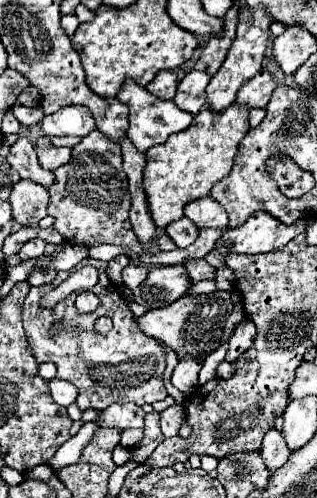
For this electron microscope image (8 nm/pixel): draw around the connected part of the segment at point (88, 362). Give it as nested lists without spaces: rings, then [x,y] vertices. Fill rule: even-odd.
[[[84,259],[83,265],[93,265],[100,273],[100,281],[94,285],[94,293],[100,297],[100,307],[94,313],[78,313],[74,307],[74,299],[76,293],[72,293],[68,299],[62,299],[56,303],[56,307],[50,311],[54,315],[48,315],[46,309],[42,309],[40,299],[42,295],[46,295],[50,289],[50,285],[42,285],[42,287],[32,287],[26,303],[24,303],[24,313],[22,313],[22,321],[24,321],[24,329],[28,335],[28,343],[34,351],[34,357],[38,363],[54,363],[58,369],[58,377],[64,381],[70,381],[74,385],[80,385],[82,389],[88,389],[90,393],[80,393],[76,405],[80,407],[80,411],[86,409],[106,409],[112,403],[136,403],[136,405],[144,405],[144,403],[156,403],[162,401],[168,393],[164,387],[164,351],[160,347],[160,343],[148,335],[144,335],[140,331],[140,325],[134,317],[134,313],[128,309],[126,299],[122,297],[122,293],[118,293],[116,285],[108,279],[106,275],[106,267],[108,263],[94,259]],[[98,317],[110,317],[114,321],[114,327],[108,333],[96,333],[94,331],[94,323]],[[52,323],[64,323],[62,331],[52,331]],[[104,355],[112,355],[110,359],[104,359]],[[142,357],[150,357],[150,361],[134,361],[134,359],[142,359]]]

